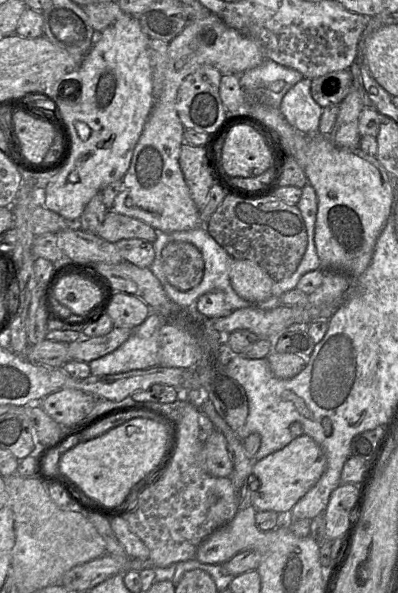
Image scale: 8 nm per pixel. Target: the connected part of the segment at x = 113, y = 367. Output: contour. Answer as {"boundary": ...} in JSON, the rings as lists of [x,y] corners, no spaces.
{"boundary":[[[152,312],[115,351],[89,363],[91,375],[119,374],[159,366],[159,330],[165,324],[166,321],[160,314]]]}

